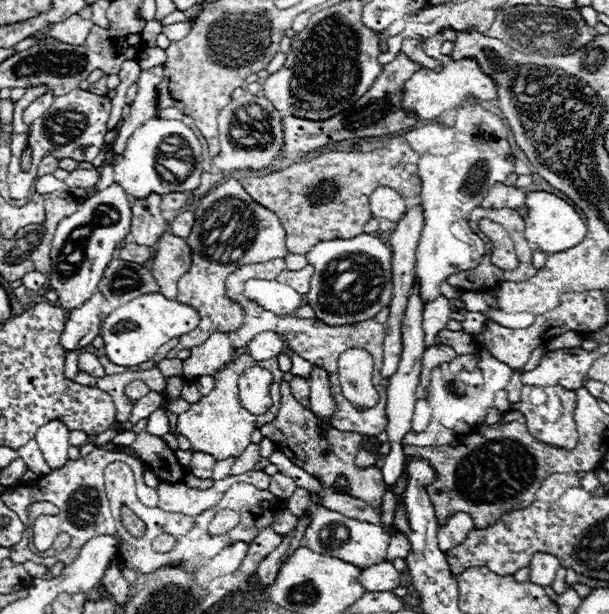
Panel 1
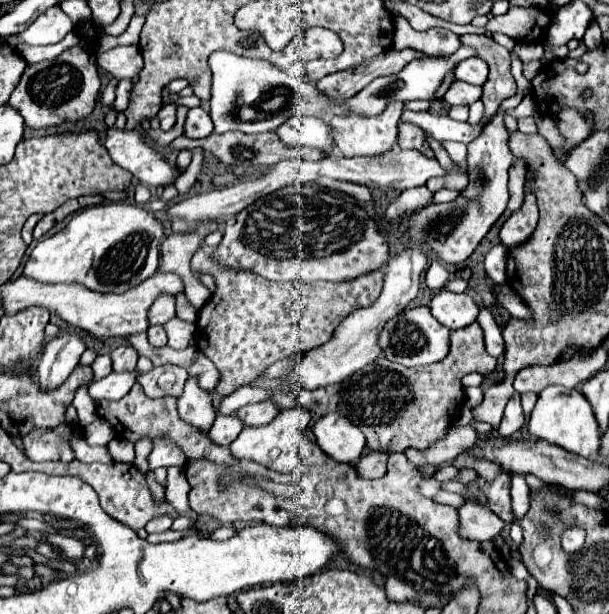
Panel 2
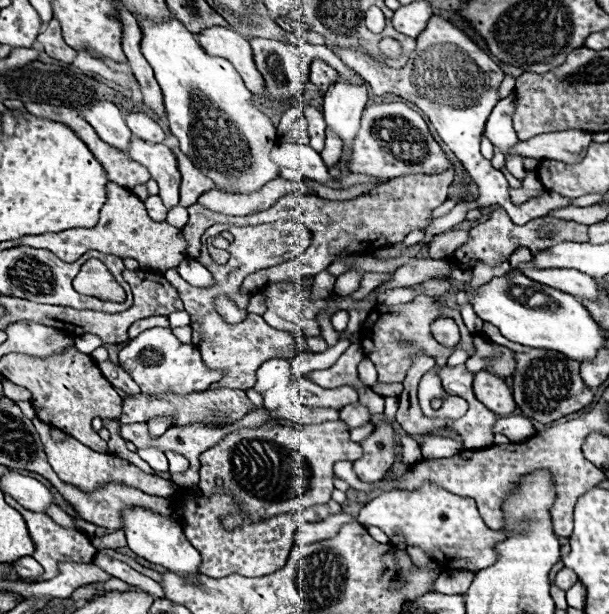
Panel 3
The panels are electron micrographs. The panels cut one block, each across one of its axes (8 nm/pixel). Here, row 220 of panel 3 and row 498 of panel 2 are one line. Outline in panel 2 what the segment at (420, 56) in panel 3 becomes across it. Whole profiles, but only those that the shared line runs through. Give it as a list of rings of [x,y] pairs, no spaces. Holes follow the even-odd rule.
[[[512,474],[512,508],[516,518],[524,516],[530,508],[530,488],[526,486],[524,476],[514,476]]]

